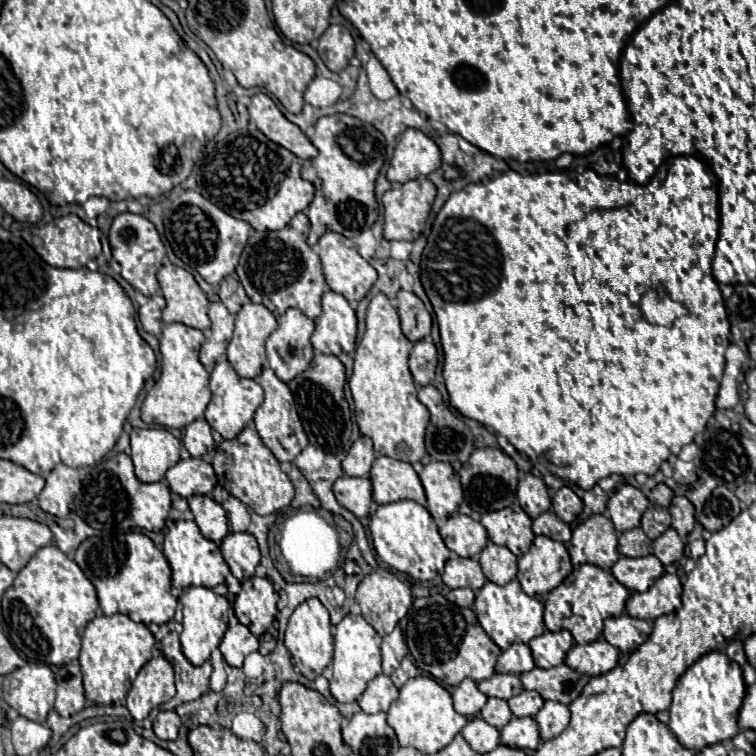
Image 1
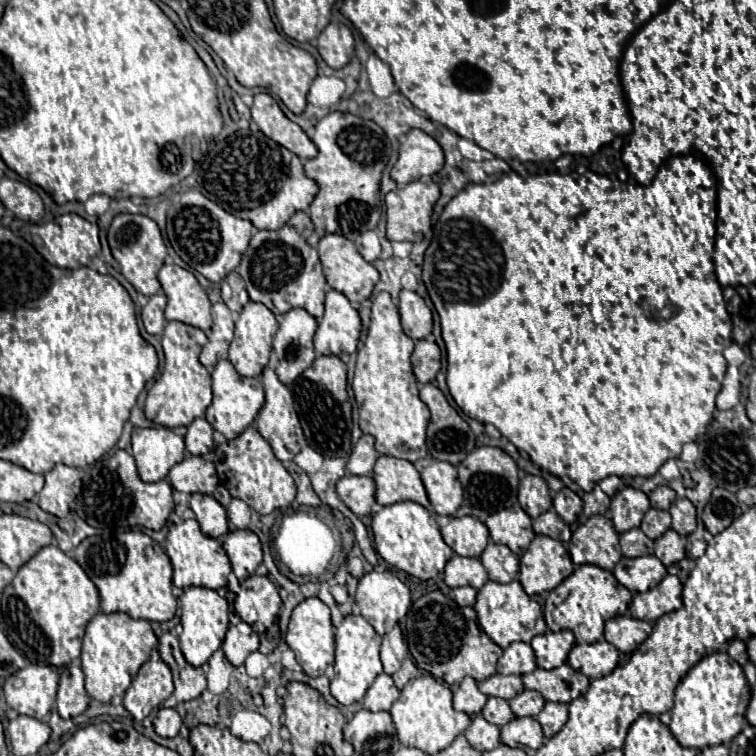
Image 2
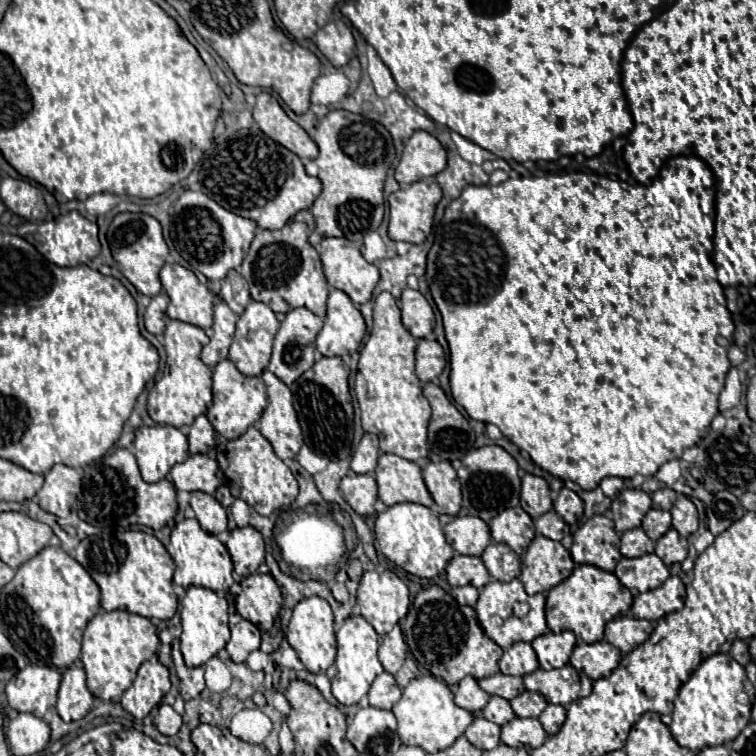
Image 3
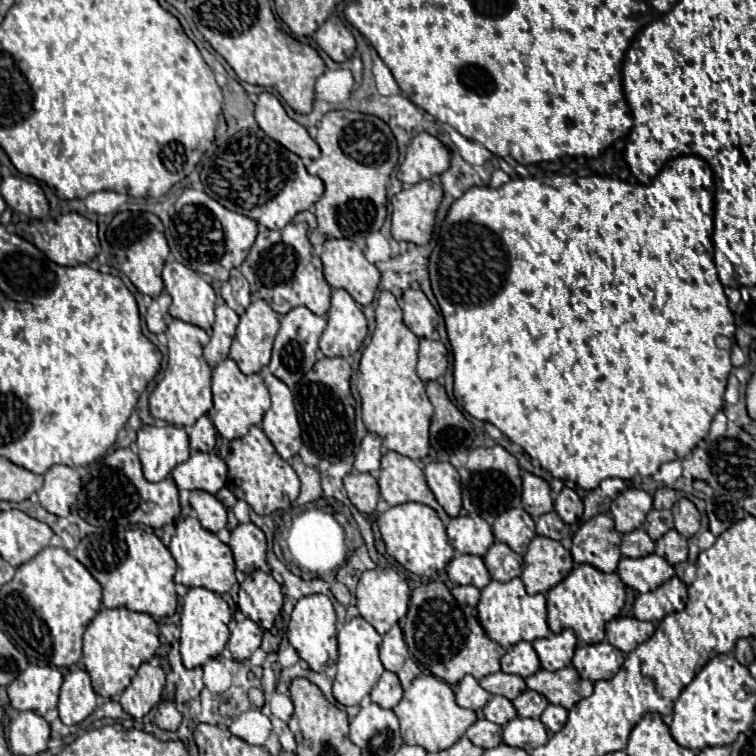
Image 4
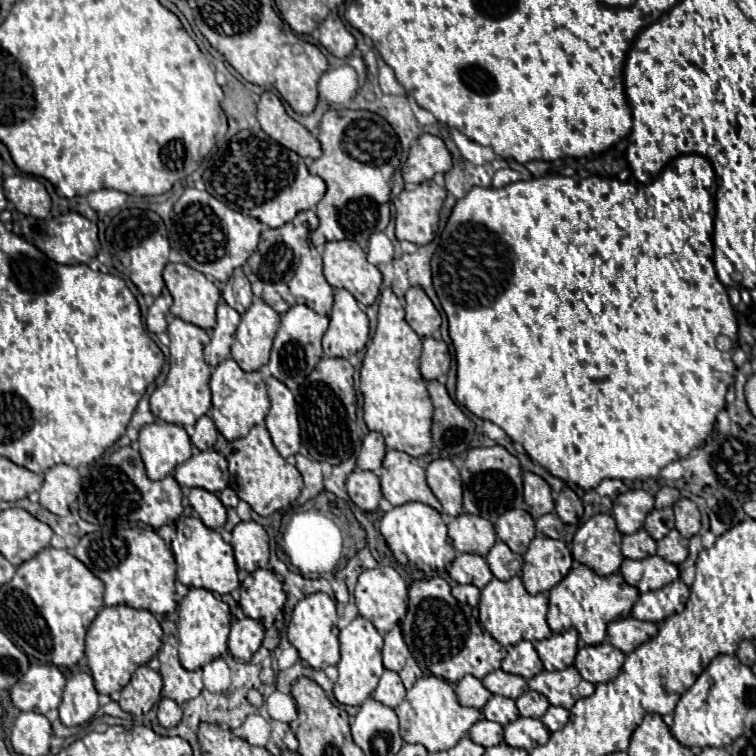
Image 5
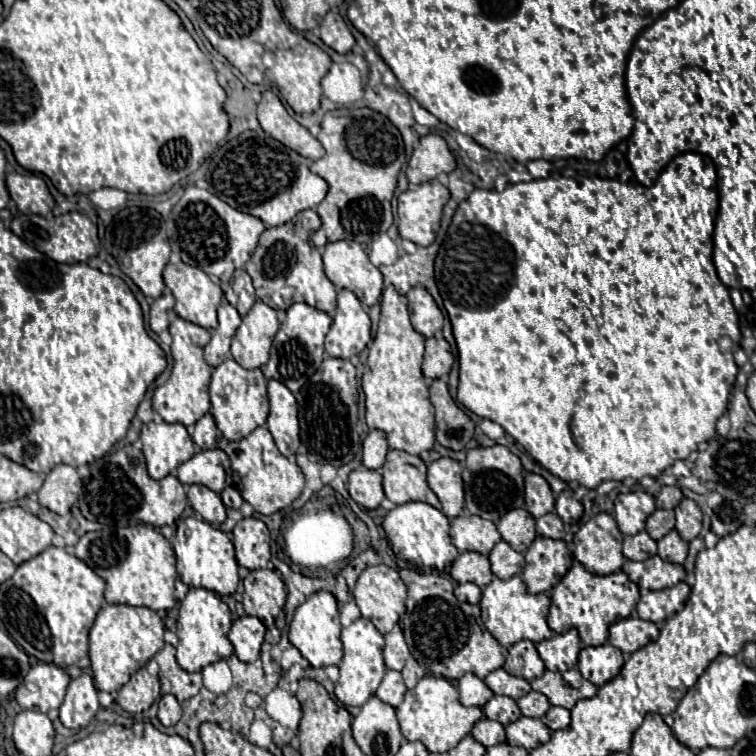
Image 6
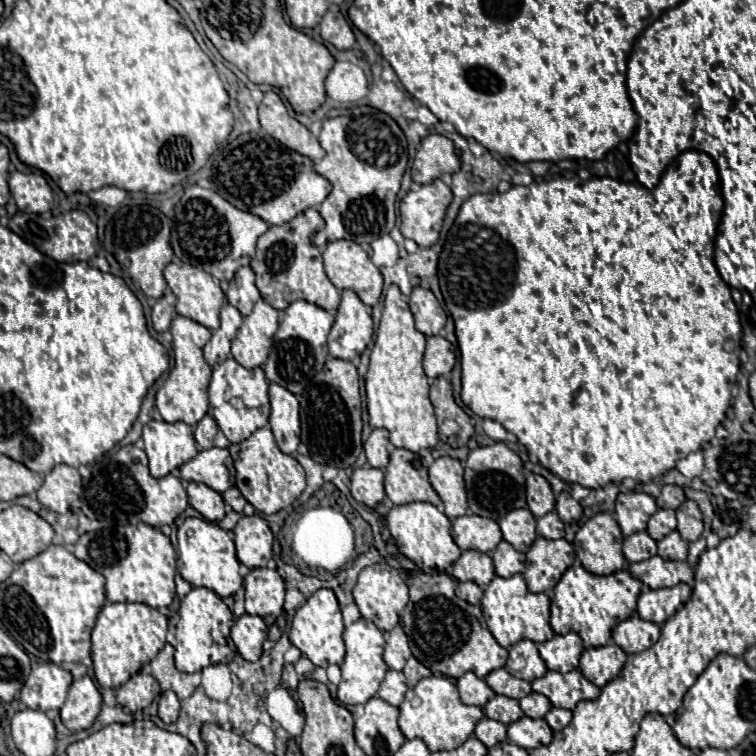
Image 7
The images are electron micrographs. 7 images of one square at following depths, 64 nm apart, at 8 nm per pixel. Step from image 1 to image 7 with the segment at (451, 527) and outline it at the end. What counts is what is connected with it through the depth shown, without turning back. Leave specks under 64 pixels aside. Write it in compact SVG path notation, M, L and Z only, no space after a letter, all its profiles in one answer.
M470 514L452 522L452 538L460 550L492 552L502 540L502 532L494 520Z

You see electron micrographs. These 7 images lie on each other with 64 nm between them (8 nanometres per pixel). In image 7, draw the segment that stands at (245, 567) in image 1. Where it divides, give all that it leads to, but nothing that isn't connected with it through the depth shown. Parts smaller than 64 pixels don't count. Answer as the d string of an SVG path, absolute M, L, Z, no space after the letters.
M258 514L242 516L234 528L238 560L248 568L262 568L272 558L272 532Z

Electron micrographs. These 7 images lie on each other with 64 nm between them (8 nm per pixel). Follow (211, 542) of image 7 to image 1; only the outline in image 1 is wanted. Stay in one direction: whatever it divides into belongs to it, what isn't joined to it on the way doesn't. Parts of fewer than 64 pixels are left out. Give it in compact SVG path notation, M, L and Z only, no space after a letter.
M180 520L176 522L168 532L162 548L166 560L170 562L172 568L172 584L176 588L188 588L188 586L206 586L214 588L218 584L224 584L228 570L228 564L222 558L222 552L216 542L206 540L198 526L192 520Z

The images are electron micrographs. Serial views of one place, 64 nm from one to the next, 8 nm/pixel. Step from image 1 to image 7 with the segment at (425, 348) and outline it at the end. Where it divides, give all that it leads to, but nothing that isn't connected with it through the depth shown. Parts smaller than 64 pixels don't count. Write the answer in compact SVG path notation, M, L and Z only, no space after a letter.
M430 336L426 340L426 354L424 354L424 372L428 378L438 378L450 374L454 368L456 356L452 352L452 344L442 336Z

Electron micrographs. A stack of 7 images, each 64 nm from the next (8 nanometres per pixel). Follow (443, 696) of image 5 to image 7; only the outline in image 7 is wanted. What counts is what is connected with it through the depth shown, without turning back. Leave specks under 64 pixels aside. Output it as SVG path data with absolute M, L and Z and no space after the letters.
M428 676L406 692L406 700L400 704L398 726L408 740L420 738L430 752L438 752L458 748L474 732L474 726L482 716L484 712L478 706L466 706L460 702L458 688L450 678Z

